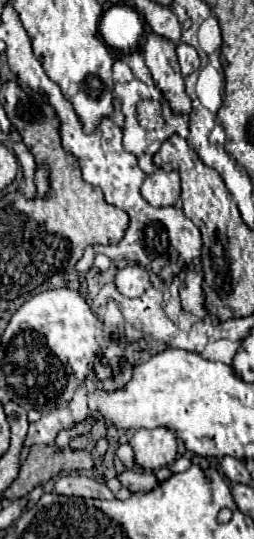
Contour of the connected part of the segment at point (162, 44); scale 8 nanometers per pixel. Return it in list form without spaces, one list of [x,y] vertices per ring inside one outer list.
[[[150,33],[144,43],[146,65],[154,77],[154,83],[162,89],[170,107],[178,113],[190,113],[190,99],[184,91],[184,79],[180,75],[178,59],[176,59],[176,43]]]

